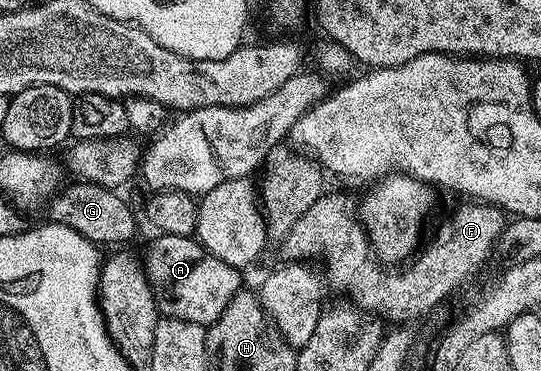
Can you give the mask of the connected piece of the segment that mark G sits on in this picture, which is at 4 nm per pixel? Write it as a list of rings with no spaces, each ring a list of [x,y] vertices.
[[[77,180],[76,185],[65,184],[60,192],[56,194],[46,205],[47,211],[52,212],[51,220],[58,225],[65,225],[74,231],[78,231],[78,235],[82,235],[86,239],[90,239],[98,247],[104,245],[116,245],[112,247],[120,247],[123,241],[128,241],[136,233],[136,217],[132,214],[132,209],[119,196],[117,190],[107,189],[104,185],[96,185],[92,181]]]

